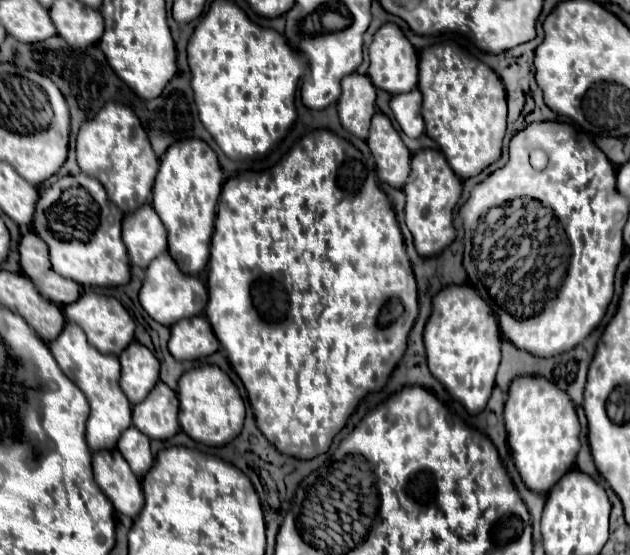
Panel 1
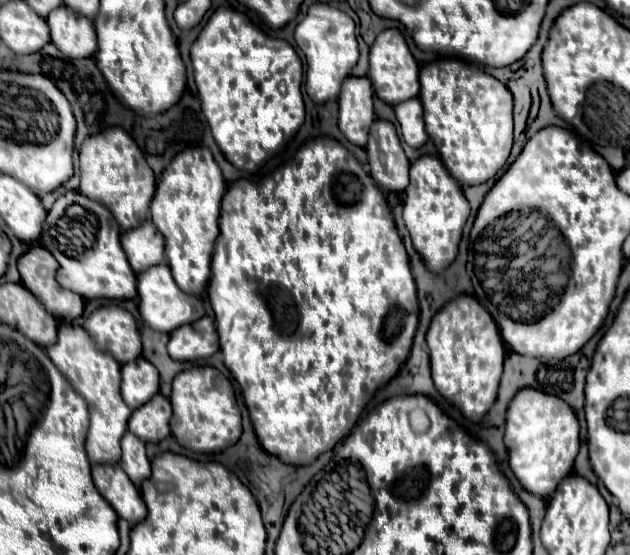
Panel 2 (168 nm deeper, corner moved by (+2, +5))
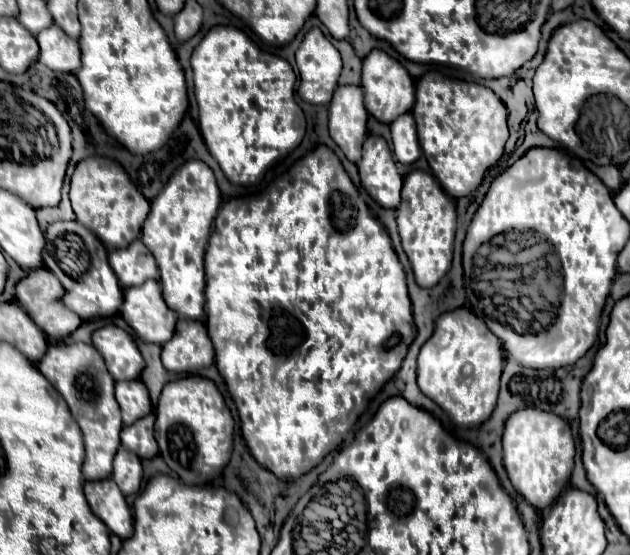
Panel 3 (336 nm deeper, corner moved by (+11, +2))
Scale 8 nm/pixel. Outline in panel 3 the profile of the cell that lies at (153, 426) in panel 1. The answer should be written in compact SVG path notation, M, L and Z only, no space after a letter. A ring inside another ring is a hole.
M148 414L132 426L124 426L120 440L126 450L132 450L138 458L154 458L158 454L158 444L154 440L154 414Z

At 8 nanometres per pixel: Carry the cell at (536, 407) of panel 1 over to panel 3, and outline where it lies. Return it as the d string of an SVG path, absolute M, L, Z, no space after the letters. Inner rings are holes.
M536 408L518 410L506 422L502 446L504 446L504 468L508 472L508 478L510 478L512 486L536 510L544 510L544 508L552 506L552 502L556 502L556 498L562 494L562 490L566 490L570 486L570 474L574 470L574 452L576 450L574 450L574 438L572 438L570 426L560 416L556 416L552 412L536 410Z

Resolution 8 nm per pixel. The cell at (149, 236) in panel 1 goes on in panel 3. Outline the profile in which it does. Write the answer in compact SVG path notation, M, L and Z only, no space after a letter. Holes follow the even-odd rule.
M140 240L132 242L132 246L124 250L112 250L108 254L108 260L122 288L140 286L146 280L158 280L156 260L152 258L150 250Z

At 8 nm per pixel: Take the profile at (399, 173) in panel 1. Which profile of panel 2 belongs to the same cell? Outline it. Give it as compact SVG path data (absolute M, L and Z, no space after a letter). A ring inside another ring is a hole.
M375 119L369 131L367 155L371 177L387 191L403 191L409 185L409 159L399 143L397 129L391 121Z

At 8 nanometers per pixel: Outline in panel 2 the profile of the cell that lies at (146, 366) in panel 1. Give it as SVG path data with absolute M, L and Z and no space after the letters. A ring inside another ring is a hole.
M139 357L135 363L121 365L121 395L129 409L137 409L147 403L159 391L157 367L145 357Z

